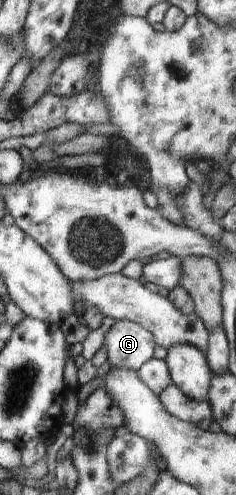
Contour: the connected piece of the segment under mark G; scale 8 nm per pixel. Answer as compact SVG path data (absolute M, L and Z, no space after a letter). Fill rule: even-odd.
M118 320L106 333L104 347L111 367L128 367L132 371L139 371L146 361L153 359L156 341L146 327L132 321Z

